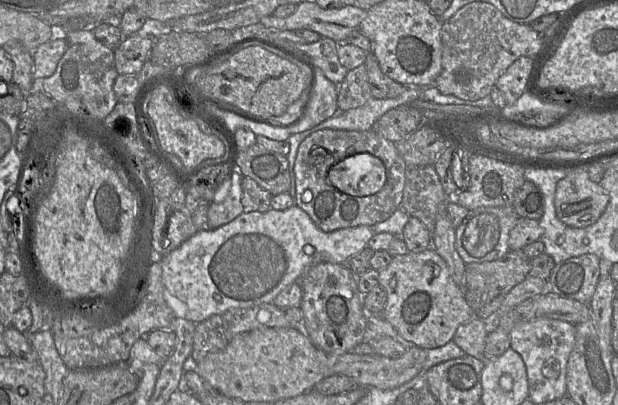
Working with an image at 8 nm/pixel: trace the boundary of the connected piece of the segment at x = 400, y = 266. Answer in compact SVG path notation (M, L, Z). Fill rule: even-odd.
M432 247L393 256L388 267L378 272L379 285L387 295L382 315L412 345L425 350L444 346L453 340L460 325L473 318L462 289L453 280L445 260Z

